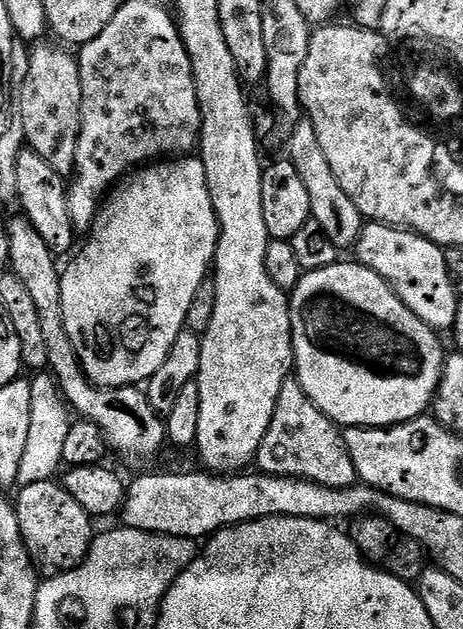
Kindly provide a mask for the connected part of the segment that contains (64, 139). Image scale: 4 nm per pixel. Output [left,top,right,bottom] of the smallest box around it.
[17,42,81,177]

